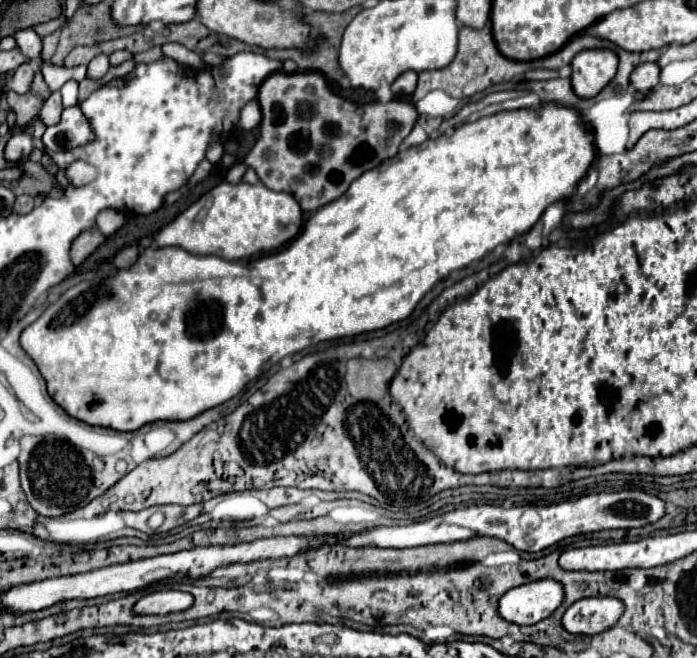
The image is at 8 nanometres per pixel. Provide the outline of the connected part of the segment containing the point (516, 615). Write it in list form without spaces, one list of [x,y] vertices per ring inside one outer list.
[[[552,578],[528,582],[500,598],[500,616],[508,622],[530,626],[548,618],[564,600],[564,584]]]

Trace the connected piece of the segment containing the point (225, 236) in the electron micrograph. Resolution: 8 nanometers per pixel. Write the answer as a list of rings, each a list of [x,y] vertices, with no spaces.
[[[222,182],[198,198],[174,222],[163,226],[156,244],[180,246],[190,254],[216,254],[224,260],[242,260],[276,250],[294,240],[302,228],[302,210],[292,194],[274,192],[264,184]]]

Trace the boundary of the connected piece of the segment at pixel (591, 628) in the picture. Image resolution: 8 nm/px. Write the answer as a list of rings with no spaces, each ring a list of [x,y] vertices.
[[[612,596],[582,598],[566,610],[562,624],[570,634],[592,636],[612,628],[622,616],[622,612],[624,612],[624,602],[618,598]]]

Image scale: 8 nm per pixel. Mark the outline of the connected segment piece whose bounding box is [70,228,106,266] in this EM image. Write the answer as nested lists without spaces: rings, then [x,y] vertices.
[[[96,228],[82,232],[82,234],[74,240],[72,250],[70,250],[72,264],[74,264],[74,266],[80,266],[104,240],[106,240],[106,236],[104,236],[100,230],[96,230]]]

